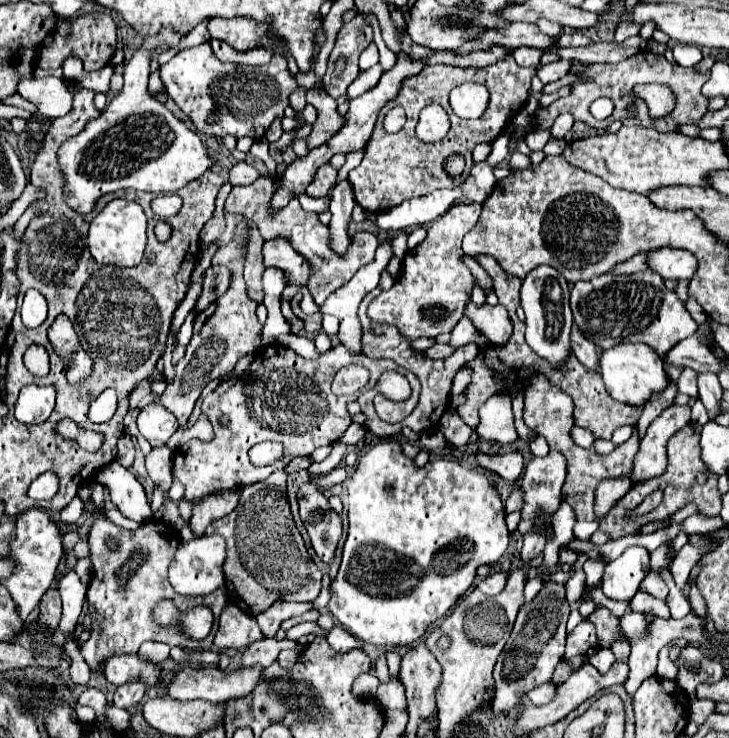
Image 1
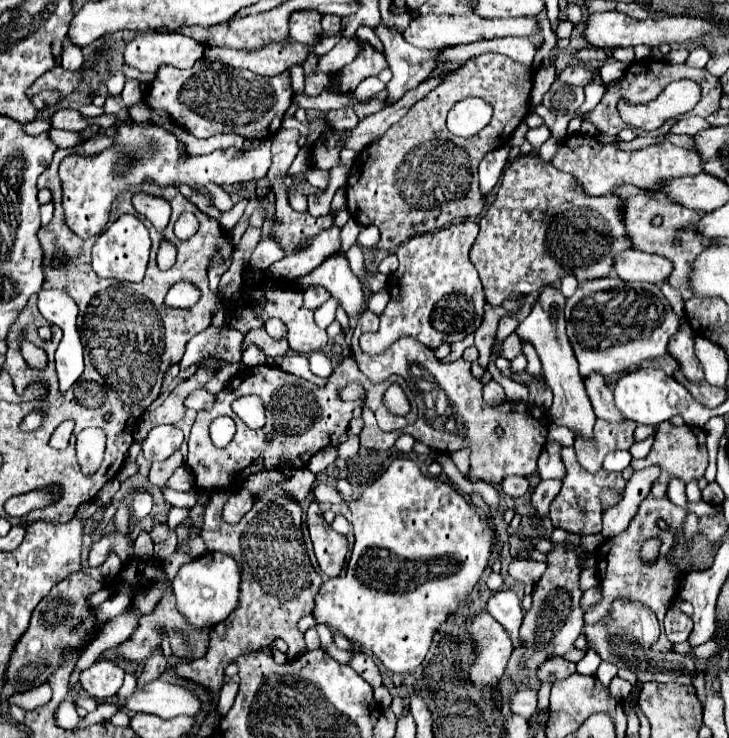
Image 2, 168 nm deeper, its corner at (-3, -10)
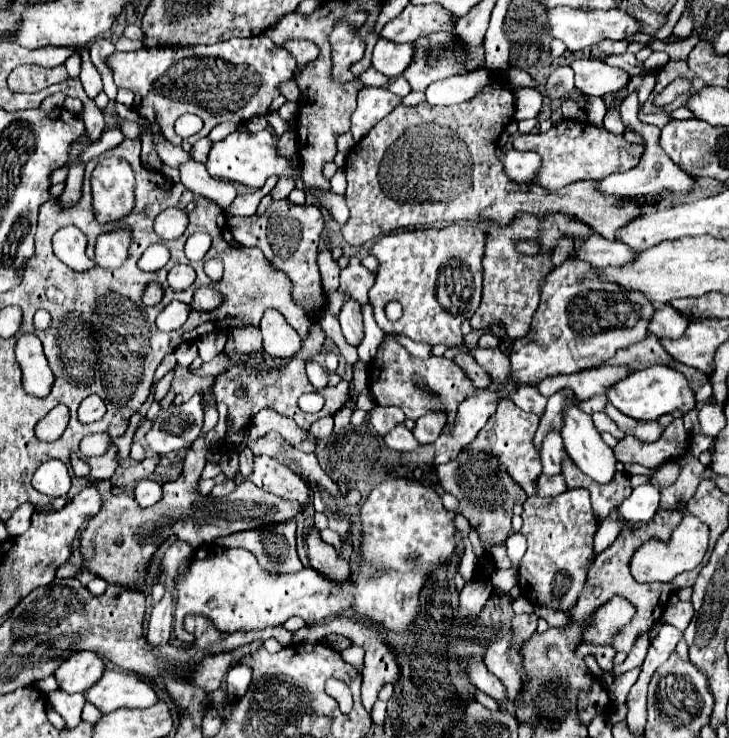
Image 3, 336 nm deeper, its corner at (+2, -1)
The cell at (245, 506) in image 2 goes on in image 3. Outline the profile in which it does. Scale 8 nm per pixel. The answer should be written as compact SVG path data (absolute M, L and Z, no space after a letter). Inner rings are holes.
M202 397L202 404L204 407L202 435L188 449L182 475L176 481L164 485L164 497L160 503L148 509L140 509L134 497L124 495L124 493L114 495L109 480L96 483L96 489L104 497L104 507L98 515L94 515L88 521L86 529L80 533L80 555L82 555L86 571L104 579L106 583L132 587L132 591L144 593L150 561L156 549L170 535L180 537L186 543L192 543L192 547L202 547L224 535L256 529L262 525L286 523L300 513L301 506L298 501L286 501L272 493L266 493L248 479L242 481L226 497L212 497L212 495L201 495L198 492L198 482L207 464L206 435L217 425L219 419L217 408L209 398Z

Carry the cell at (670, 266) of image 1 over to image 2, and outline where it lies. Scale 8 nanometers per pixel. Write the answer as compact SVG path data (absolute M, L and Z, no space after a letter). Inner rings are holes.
M627 250L615 256L615 272L625 282L663 284L673 272L673 262L659 254L645 254L641 250Z

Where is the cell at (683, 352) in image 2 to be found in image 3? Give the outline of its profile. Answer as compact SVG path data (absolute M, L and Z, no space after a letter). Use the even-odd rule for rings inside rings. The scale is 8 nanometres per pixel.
M662 305L656 307L652 323L648 323L648 333L654 333L656 337L678 339L680 335L684 335L686 327L688 327L688 317L684 317L670 305Z

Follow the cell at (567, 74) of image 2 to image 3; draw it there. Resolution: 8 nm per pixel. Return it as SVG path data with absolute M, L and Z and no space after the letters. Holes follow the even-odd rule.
M576 59L570 67L576 73L574 85L584 95L604 97L612 91L626 87L626 83L628 83L626 71L622 71L618 67L610 67L600 59Z

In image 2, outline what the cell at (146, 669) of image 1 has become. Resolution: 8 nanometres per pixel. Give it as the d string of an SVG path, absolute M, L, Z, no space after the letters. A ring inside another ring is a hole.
M111 660L95 662L91 668L81 672L81 686L97 700L111 698L123 686L123 668Z

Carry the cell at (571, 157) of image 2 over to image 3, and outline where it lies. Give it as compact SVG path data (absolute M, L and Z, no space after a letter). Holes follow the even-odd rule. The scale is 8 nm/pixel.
M564 119L548 133L526 133L526 135L514 135L512 139L514 149L526 149L526 151L536 151L542 157L540 171L536 173L536 183L544 189L556 191L560 187L566 187L574 181L584 181L584 179L602 179L604 175L612 173L622 173L638 165L644 147L640 145L630 145L622 135L612 135L604 127Z

